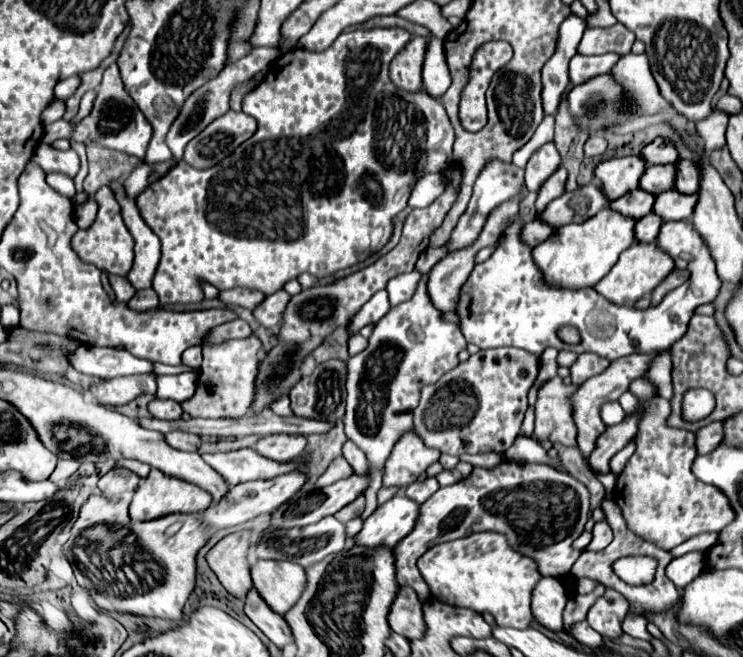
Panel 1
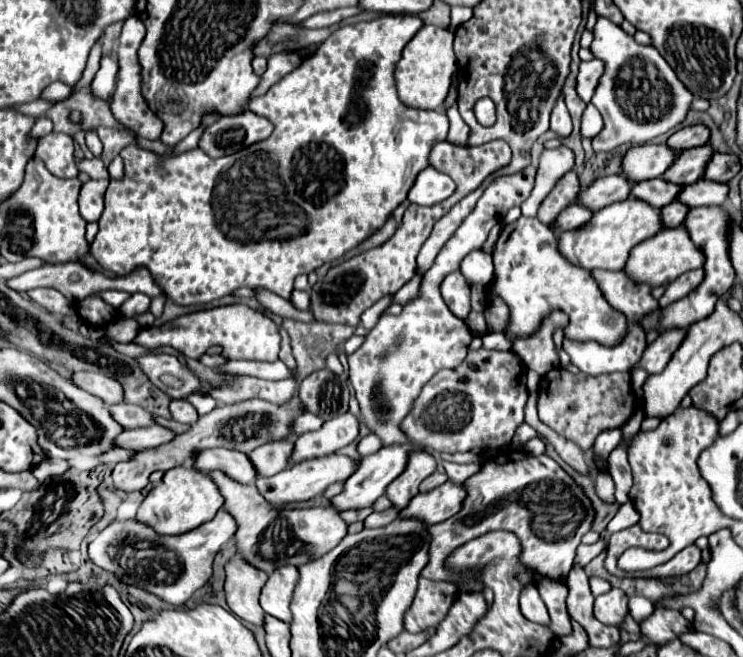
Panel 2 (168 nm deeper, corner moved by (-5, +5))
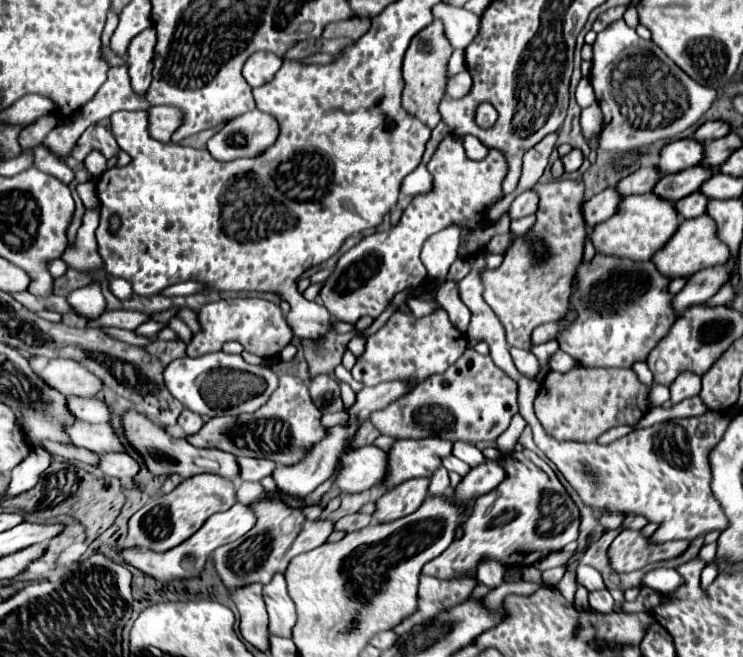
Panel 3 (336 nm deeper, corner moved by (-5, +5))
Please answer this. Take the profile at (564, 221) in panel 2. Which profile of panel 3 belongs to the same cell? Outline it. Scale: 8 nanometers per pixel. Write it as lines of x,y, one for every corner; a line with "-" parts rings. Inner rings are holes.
604,189
602,193
594,195
592,199
582,203
582,215
586,219
586,227
594,227
602,221
606,221
608,217
612,217
616,213
616,207
620,203
620,195
614,189

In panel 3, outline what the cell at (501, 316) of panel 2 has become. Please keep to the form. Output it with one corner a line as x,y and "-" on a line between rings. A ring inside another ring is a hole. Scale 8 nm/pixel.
554,179
548,183
534,185
534,191
540,197
536,211
536,223
530,229
530,235
540,237
550,247
550,257
542,265
534,265
526,243
514,243
498,269
486,269
482,275
484,281
484,301
492,307
496,317
506,329
506,341
510,347
520,347
530,351
532,331
548,321
558,321
568,311
570,285
576,275
576,269
582,261
584,241
586,241
586,223
580,213
584,201
584,183
578,179

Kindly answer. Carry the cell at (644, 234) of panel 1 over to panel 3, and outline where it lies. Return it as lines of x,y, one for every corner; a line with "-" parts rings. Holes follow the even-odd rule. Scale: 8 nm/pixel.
694,193
694,195
688,195
686,199
680,199
680,201
676,203
676,211
678,211
684,219
700,217
700,215
706,211
706,203
708,203
708,197
704,197
702,193

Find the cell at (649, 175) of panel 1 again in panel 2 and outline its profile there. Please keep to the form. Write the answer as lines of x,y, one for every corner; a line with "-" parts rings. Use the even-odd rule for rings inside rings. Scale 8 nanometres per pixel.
712,145
680,151
678,163
674,163
674,167
670,167
670,171
666,171
664,179
672,181
672,183
682,183
682,185
698,181
698,179
702,179
704,167
708,165
706,161
710,161
712,155
714,155

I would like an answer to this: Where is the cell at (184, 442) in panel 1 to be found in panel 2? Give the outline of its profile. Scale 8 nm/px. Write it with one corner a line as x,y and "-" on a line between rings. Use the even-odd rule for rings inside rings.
148,425
148,427
134,427
134,429
124,429
116,439
114,445
120,449
130,449
130,451
144,451
158,447
162,443
168,443
174,437
172,431
160,427
160,425

